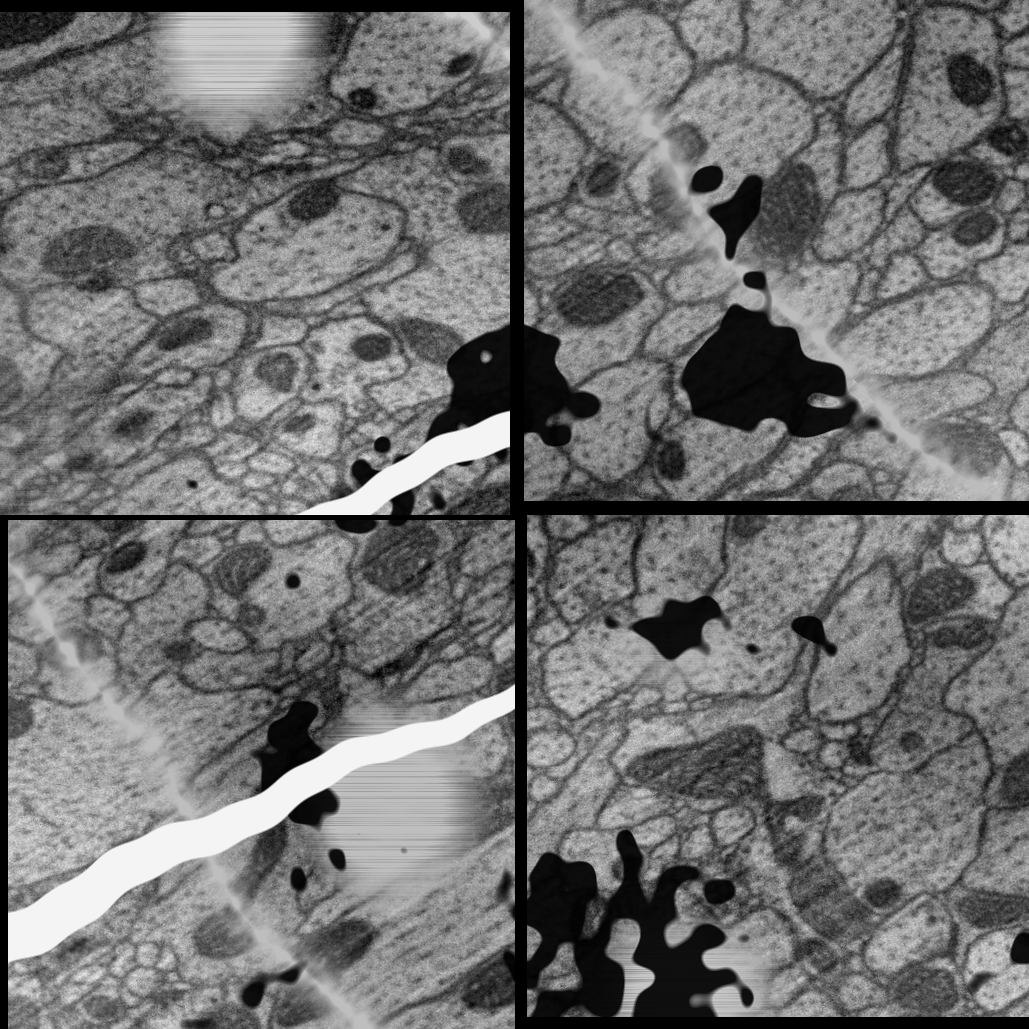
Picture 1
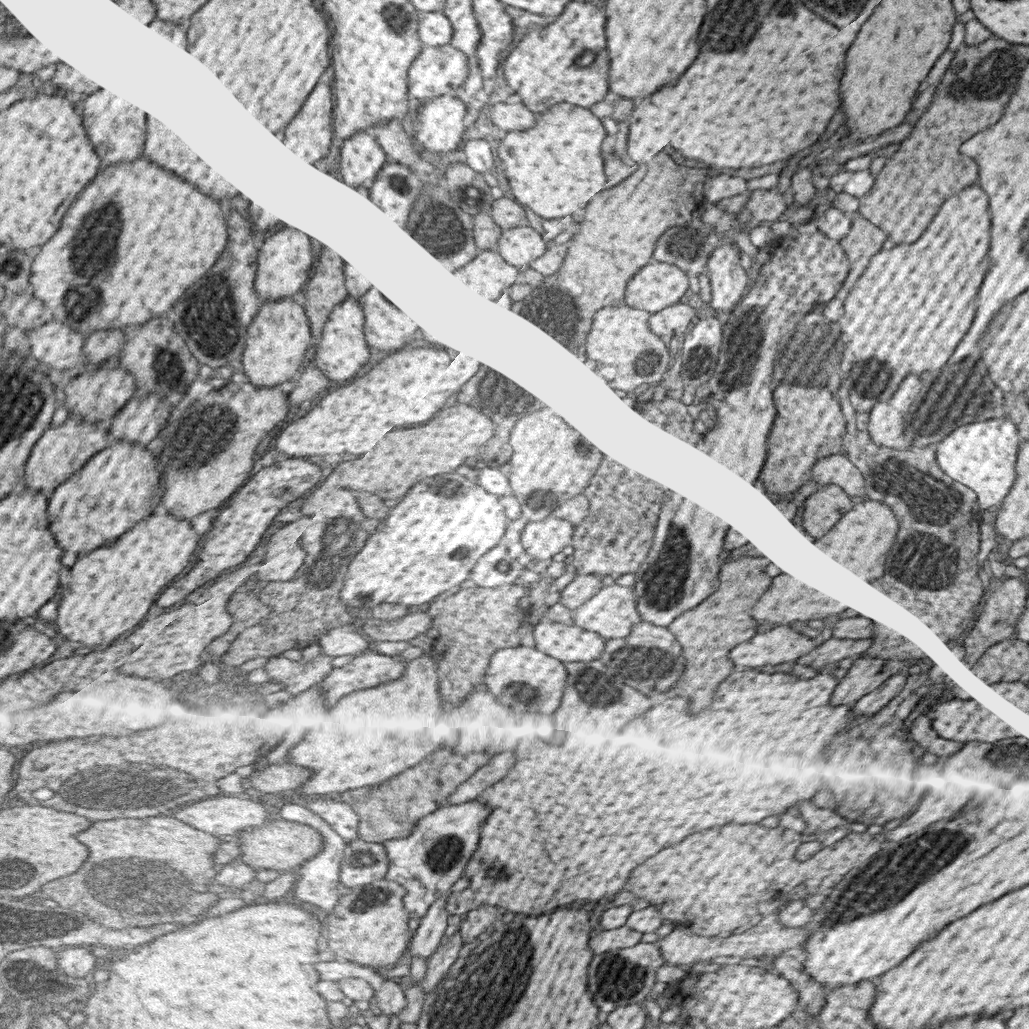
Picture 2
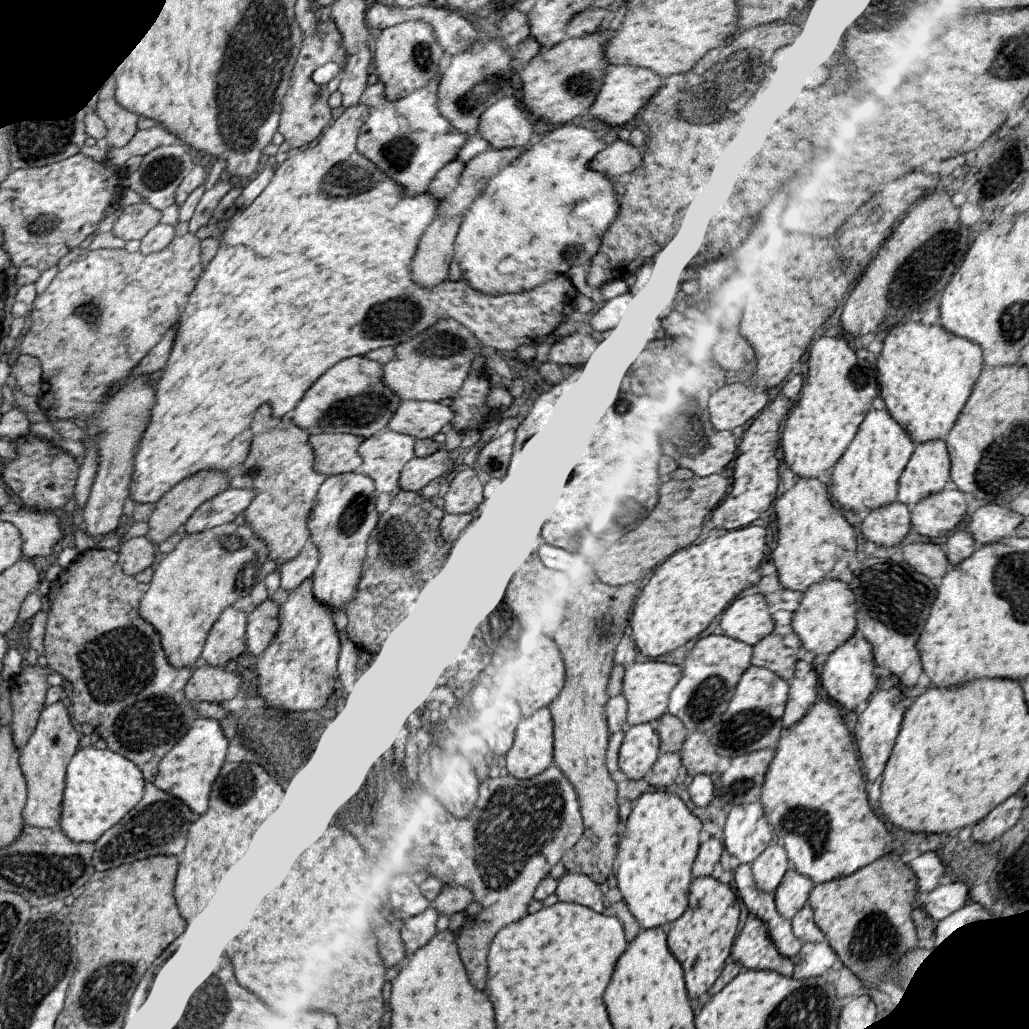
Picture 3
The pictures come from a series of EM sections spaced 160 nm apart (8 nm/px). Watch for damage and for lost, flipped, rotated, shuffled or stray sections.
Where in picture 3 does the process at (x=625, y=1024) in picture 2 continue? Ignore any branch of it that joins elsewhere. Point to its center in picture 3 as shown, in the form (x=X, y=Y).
(x=122, y=125)

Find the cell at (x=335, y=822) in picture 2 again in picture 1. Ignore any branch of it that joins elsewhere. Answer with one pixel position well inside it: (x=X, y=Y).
(x=278, y=330)

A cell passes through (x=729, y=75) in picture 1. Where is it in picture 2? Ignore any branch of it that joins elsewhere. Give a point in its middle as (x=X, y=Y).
(x=135, y=238)

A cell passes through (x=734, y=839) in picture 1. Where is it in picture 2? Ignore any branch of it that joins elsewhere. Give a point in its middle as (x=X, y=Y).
(x=727, y=280)

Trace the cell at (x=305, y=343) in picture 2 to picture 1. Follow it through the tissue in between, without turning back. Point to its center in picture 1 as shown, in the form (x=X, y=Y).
(x=854, y=219)

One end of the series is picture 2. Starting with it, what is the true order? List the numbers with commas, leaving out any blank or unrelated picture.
2, 3, 1

